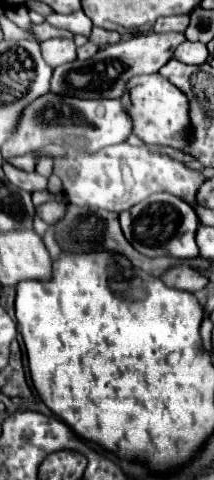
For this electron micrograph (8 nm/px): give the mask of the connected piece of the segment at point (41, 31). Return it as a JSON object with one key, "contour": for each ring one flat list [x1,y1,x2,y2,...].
{"contour":[[43,22,43,24,39,24,39,26,33,26,33,34,35,34,39,40,49,40,49,38,57,38,57,36,73,38,71,32,61,30,61,28,55,28,55,26,51,26,49,22]]}

